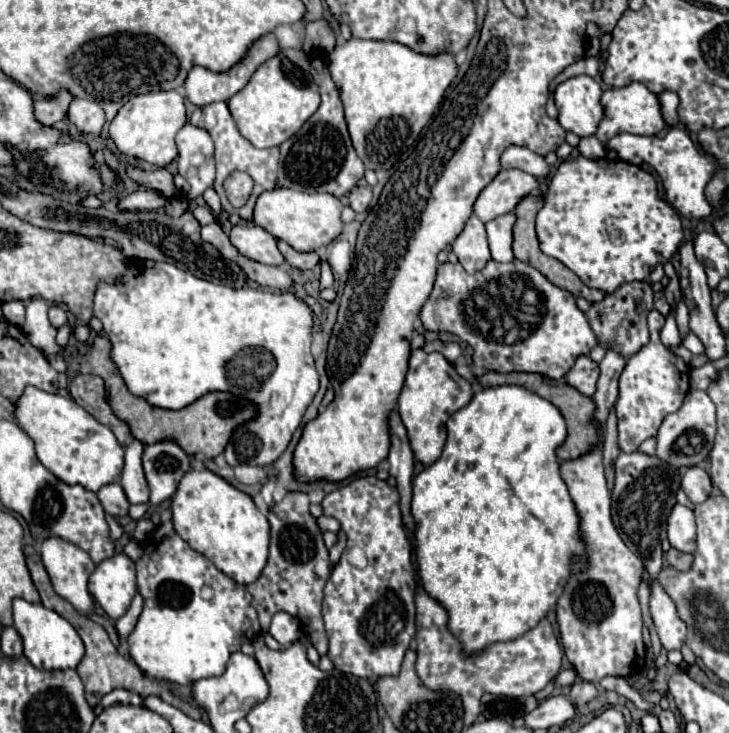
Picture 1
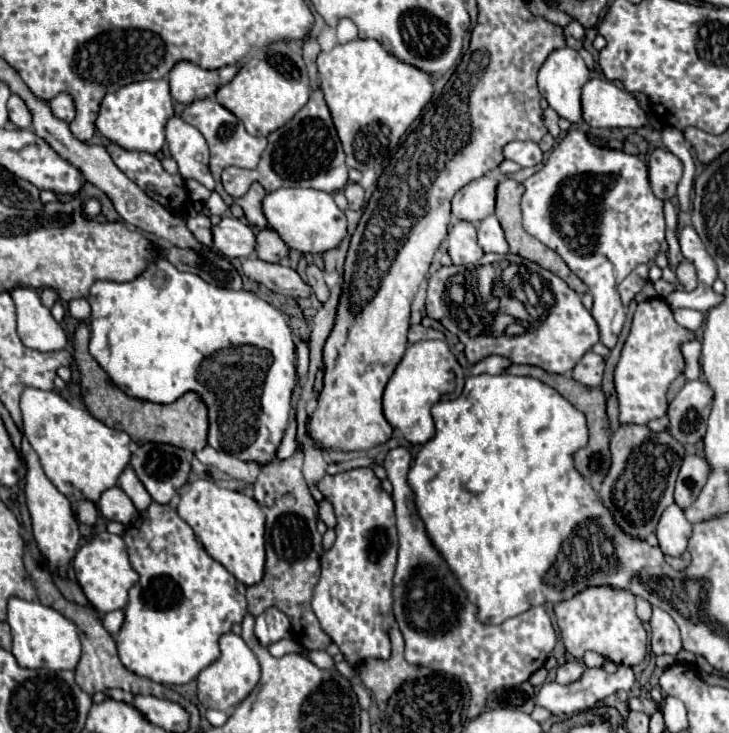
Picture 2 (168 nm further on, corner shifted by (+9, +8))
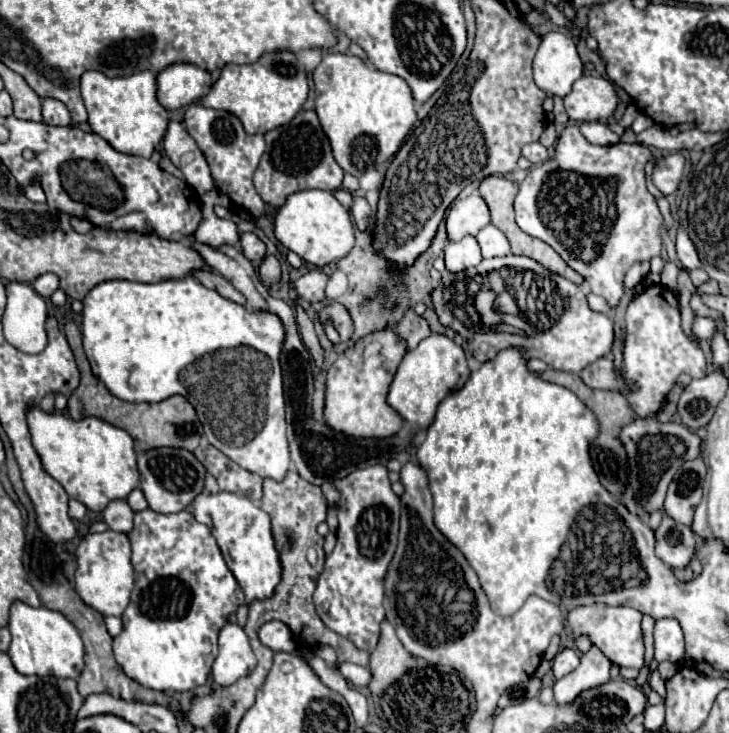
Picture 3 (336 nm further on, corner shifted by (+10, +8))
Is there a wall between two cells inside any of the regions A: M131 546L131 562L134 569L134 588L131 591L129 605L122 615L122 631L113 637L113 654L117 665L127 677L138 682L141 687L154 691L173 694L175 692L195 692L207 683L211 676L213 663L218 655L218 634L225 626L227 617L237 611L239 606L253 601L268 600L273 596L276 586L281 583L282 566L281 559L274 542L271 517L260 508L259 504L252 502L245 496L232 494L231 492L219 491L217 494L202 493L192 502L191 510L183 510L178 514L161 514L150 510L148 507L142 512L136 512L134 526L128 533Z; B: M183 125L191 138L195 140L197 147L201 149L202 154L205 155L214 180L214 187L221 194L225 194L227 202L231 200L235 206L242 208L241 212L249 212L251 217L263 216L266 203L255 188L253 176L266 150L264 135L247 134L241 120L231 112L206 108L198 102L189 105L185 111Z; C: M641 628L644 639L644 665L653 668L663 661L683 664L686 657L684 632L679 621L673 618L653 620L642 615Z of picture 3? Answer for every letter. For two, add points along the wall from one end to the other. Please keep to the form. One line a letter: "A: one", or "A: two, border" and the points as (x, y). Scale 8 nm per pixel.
A: two, border (191, 510), (192, 515), (209, 528), (220, 549), (222, 558), (238, 584), (246, 602)
B: one
C: two, border (655, 620), (652, 631), (653, 660), (655, 663)

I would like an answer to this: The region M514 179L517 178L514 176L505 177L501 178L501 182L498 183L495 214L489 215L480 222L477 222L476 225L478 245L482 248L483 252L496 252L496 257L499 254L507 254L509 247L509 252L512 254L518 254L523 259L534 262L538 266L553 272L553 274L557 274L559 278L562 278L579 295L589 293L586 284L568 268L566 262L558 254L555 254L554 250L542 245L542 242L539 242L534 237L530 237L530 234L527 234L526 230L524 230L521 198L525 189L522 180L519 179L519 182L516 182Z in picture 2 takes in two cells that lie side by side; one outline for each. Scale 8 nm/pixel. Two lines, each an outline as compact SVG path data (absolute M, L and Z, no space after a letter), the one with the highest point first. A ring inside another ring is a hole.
M514 176L501 178L501 182L498 183L498 189L496 189L495 216L497 216L498 221L502 226L502 230L506 237L506 243L510 248L509 252L516 255L518 254L518 256L522 256L523 259L534 262L538 264L538 266L553 272L553 274L557 274L559 278L562 278L562 280L579 295L589 293L586 284L568 268L566 262L564 262L558 254L555 254L554 250L551 250L548 246L542 245L542 242L539 242L534 237L530 237L530 234L527 234L526 230L524 230L521 198L525 189L522 180L519 179L519 182L516 182L514 179L517 178Z
M495 214L489 215L480 222L477 222L477 242L483 252L496 252L499 254L508 253L508 244L502 230L502 226Z

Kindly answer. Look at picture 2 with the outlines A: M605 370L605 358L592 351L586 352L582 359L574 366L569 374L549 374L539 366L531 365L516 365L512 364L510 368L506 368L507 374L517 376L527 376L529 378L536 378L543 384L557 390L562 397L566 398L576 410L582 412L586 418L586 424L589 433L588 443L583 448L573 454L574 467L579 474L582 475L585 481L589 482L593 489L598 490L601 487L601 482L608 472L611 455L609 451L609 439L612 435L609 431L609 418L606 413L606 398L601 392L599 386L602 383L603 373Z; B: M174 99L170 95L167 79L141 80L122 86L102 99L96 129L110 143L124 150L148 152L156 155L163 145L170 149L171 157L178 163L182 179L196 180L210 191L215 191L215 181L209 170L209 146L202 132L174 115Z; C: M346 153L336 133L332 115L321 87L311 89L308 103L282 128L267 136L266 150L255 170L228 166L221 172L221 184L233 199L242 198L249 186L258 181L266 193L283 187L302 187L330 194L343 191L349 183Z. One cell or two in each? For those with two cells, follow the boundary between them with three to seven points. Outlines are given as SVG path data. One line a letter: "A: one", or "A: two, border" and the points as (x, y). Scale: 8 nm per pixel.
A: two, border (567, 374), (584, 385), (598, 387)
B: two, border (174, 116), (164, 127), (164, 142), (166, 144)
C: one

